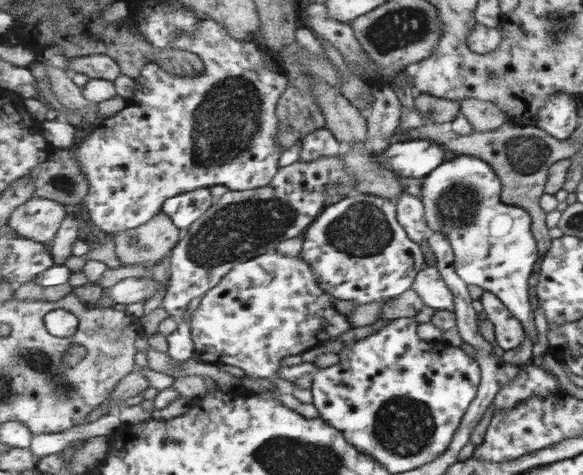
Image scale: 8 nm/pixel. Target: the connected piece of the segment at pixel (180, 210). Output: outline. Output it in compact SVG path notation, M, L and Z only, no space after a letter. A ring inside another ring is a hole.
M200 188L171 197L163 205L163 212L172 217L175 224L185 232L213 205L214 197L212 197L212 193L208 188Z

